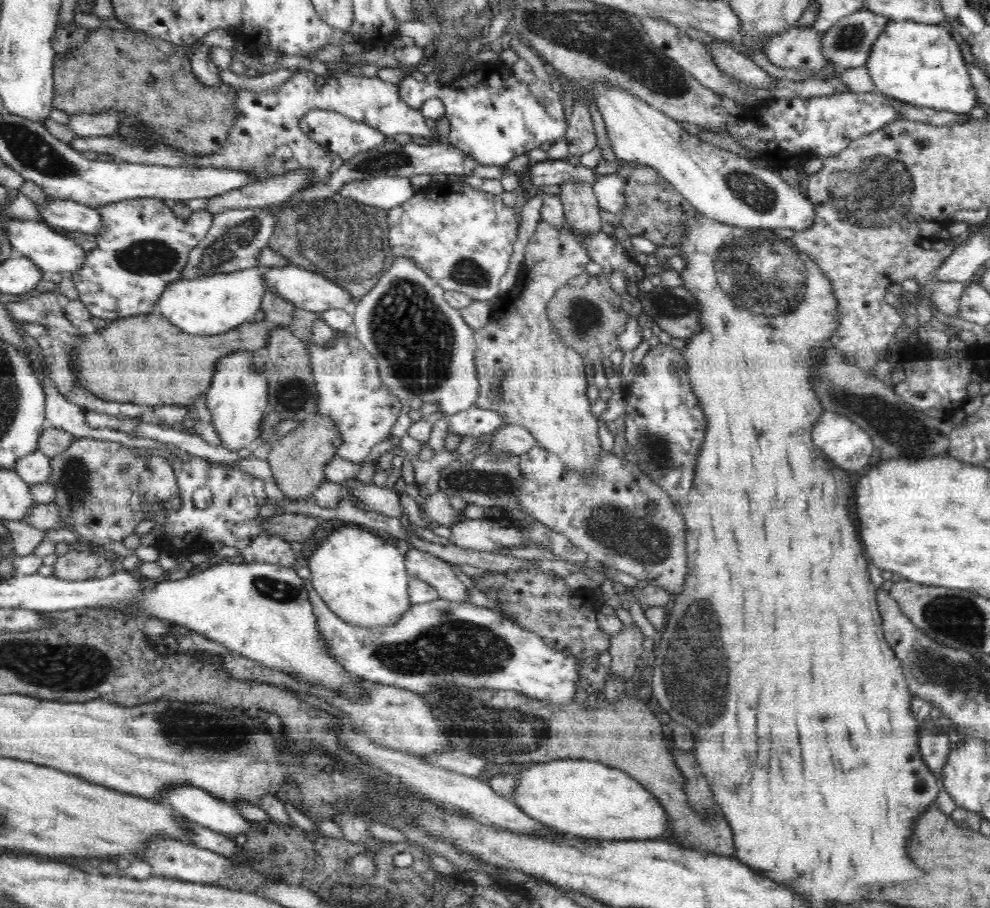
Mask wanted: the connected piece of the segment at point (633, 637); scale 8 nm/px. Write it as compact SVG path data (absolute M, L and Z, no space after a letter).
M634 623L623 626L618 634L611 637L610 655L612 656L610 676L620 678L626 682L634 676L638 666L636 661L643 653L642 643L645 636Z

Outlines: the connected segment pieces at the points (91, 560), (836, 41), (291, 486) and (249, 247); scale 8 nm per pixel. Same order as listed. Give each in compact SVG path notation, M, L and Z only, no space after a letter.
M70 549L55 560L53 575L56 578L70 581L93 579L96 576L96 568L98 568L100 560L92 551Z
M868 9L858 10L854 14L848 14L844 18L838 19L830 30L822 33L822 39L819 40L823 60L826 60L827 64L831 64L833 68L843 70L865 66L872 44L883 30L883 26L890 21L891 18L868 11Z
M312 415L271 446L267 462L272 476L287 500L303 500L324 482L324 468L337 454L333 441L338 437L336 419L332 415Z
M272 206L268 208L234 208L228 212L220 212L213 216L213 224L206 238L194 249L190 250L188 264L182 270L180 279L193 279L196 277L209 277L213 274L228 274L238 272L258 265L258 256L262 249L271 246L273 232L276 230L276 215L272 215Z

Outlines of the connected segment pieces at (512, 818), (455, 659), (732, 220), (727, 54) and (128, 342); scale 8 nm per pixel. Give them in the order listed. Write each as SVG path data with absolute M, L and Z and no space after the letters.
M347 718L338 720L338 739L346 747L347 752L362 757L364 762L374 765L374 768L385 770L394 778L398 778L403 784L416 789L418 794L430 798L432 801L442 802L448 806L458 806L458 809L464 809L467 813L473 815L473 818L482 823L490 823L498 827L506 827L512 831L521 833L545 833L548 829L543 826L539 820L528 816L514 801L510 798L496 794L488 782L483 782L479 778L468 777L454 772L449 772L443 768L432 766L424 762L420 757L403 753L391 748L378 746L372 742L365 734L356 732L354 725Z
M304 579L303 582L305 583L306 590L310 590L309 599L310 602L313 603L313 610L319 620L320 633L322 633L322 635L325 636L325 640L331 644L331 654L345 666L346 671L362 676L362 678L366 678L366 681L370 681L372 684L383 684L398 689L408 689L411 690L411 692L428 692L428 690L432 690L434 686L440 688L442 684L446 684L446 686L457 686L457 688L458 686L468 686L469 690L476 688L476 690L492 690L493 692L511 691L522 693L523 696L530 697L532 701L543 702L544 704L566 704L566 706L568 706L574 702L572 698L576 696L576 688L578 688L578 678L576 678L578 662L576 662L576 658L570 658L570 656L576 656L576 654L566 654L566 652L562 652L562 650L550 648L549 644L546 643L545 640L542 639L542 636L538 635L536 631L528 631L525 627L514 624L512 621L505 619L498 611L476 606L468 602L455 603L446 601L438 597L436 600L427 603L410 605L408 612L406 612L400 620L394 621L393 625L364 629L348 624L346 621L342 620L342 618L338 617L338 615L332 613L331 610L327 608L326 603L318 596L318 593L315 592L311 581Z
M596 81L591 96L605 122L608 138L620 161L654 168L708 221L734 229L792 229L802 233L814 226L812 202L800 188L782 180L779 172L759 168L746 158L710 145L682 130L678 121L628 93L624 87Z
M716 39L711 45L706 44L706 47L720 70L745 84L766 90L770 88L770 82L775 80L766 70L757 66L742 53L736 53L727 41Z
M269 288L262 298L261 308L266 314L263 321L250 320L244 325L230 329L228 333L220 333L214 336L188 334L185 330L174 326L166 317L151 313L126 317L122 320L109 321L106 327L96 329L92 334L75 337L72 341L75 347L73 356L73 372L81 377L79 386L82 390L91 392L96 398L110 402L146 404L157 407L169 404L192 404L192 400L206 392L206 388L212 385L214 374L218 369L218 362L222 358L234 354L234 352L254 352L264 349L268 344L268 338L274 328L288 328L292 324L293 305L276 297Z

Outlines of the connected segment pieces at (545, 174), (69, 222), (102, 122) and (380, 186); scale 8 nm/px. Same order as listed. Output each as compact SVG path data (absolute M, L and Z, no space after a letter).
M553 160L553 161L543 161L538 162L531 166L529 176L533 180L534 185L537 187L547 186L553 187L553 185L562 185L566 182L588 182L589 184L594 184L599 175L595 174L595 168L585 167L585 166L572 166L567 160Z
M49 197L46 204L37 208L41 220L55 230L100 234L105 228L96 208L79 205L73 201L56 201Z
M106 110L106 112L69 115L67 126L75 136L86 138L86 136L112 135L117 131L120 123L119 112Z
M382 176L371 180L356 180L347 182L341 189L342 197L357 202L382 208L388 212L404 202L410 201L416 194L410 182L410 177Z

